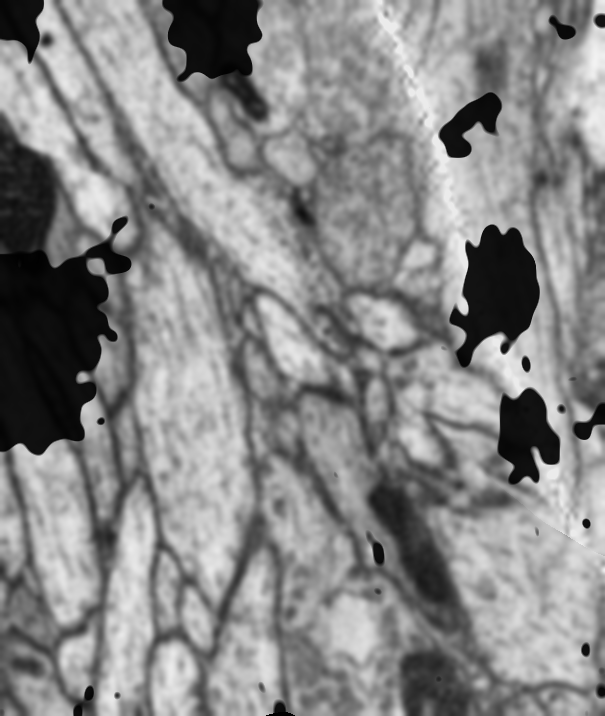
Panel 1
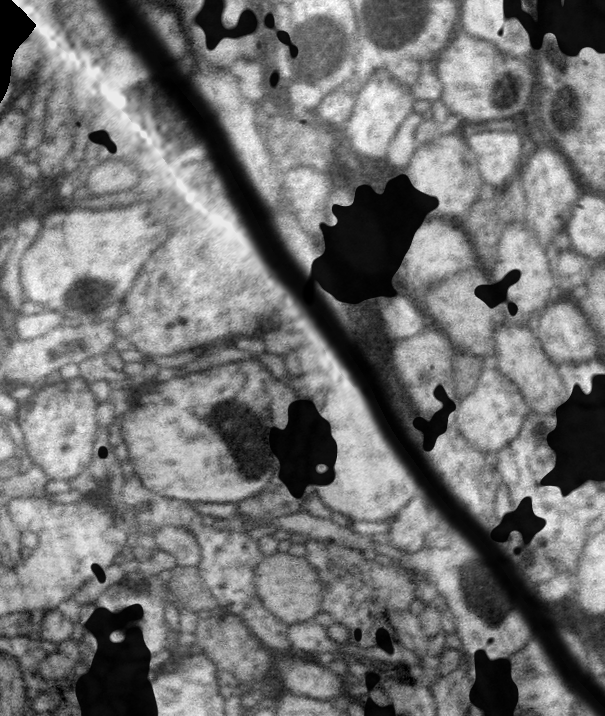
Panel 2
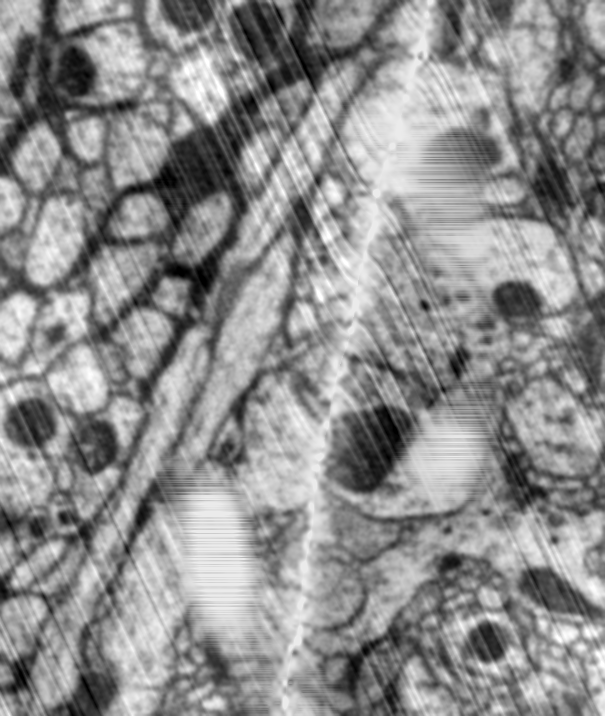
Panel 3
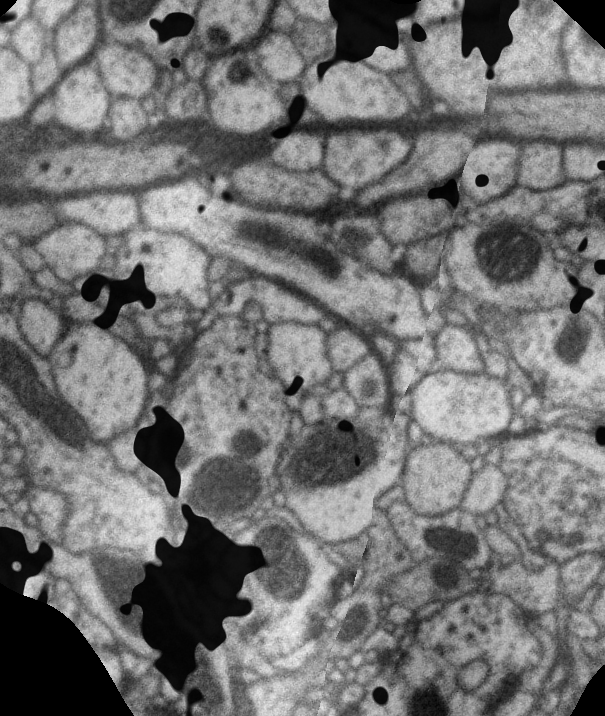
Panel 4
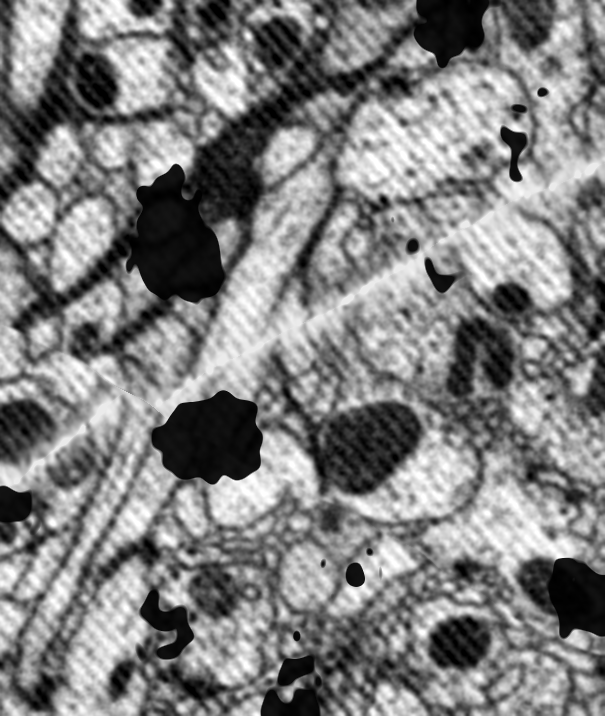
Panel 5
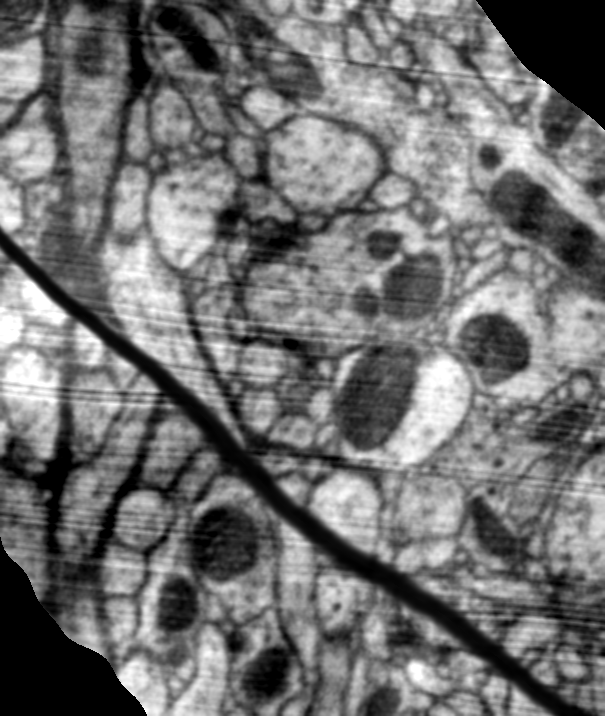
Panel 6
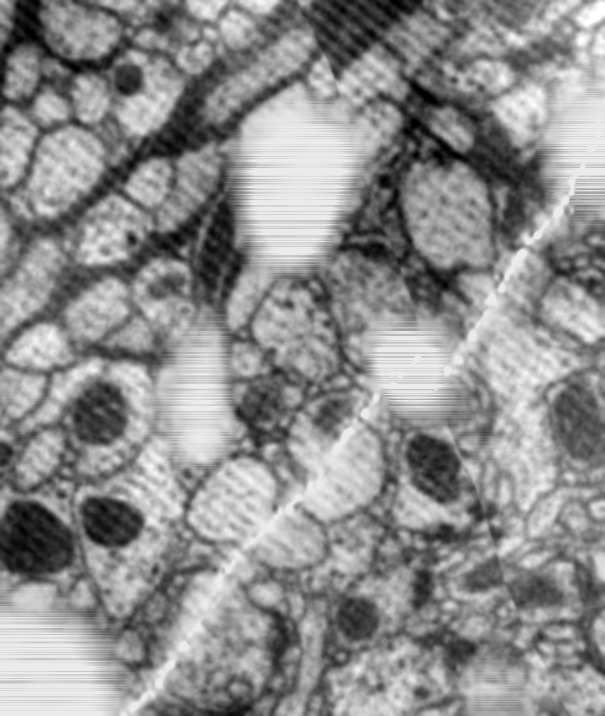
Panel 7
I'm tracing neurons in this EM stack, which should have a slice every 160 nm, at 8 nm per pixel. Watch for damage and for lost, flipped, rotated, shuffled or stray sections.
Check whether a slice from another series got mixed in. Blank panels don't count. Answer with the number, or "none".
1

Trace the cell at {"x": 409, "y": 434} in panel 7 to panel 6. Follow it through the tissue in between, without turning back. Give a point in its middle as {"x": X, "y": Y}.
{"x": 513, "y": 353}

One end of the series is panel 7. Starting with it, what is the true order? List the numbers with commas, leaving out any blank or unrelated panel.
7, 4, 6, 5, 3, 2

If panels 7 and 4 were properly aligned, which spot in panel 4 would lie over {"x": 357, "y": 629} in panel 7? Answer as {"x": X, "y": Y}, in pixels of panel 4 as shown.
{"x": 458, "y": 583}

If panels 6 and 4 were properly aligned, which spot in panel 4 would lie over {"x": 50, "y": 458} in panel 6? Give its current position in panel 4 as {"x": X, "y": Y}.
{"x": 413, "y": 114}

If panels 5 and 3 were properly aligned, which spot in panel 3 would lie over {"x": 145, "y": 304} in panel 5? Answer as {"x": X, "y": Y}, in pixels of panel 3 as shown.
{"x": 122, "y": 291}

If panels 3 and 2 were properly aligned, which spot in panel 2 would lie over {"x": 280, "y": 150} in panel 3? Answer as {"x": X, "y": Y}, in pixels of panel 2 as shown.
{"x": 290, "y": 174}

